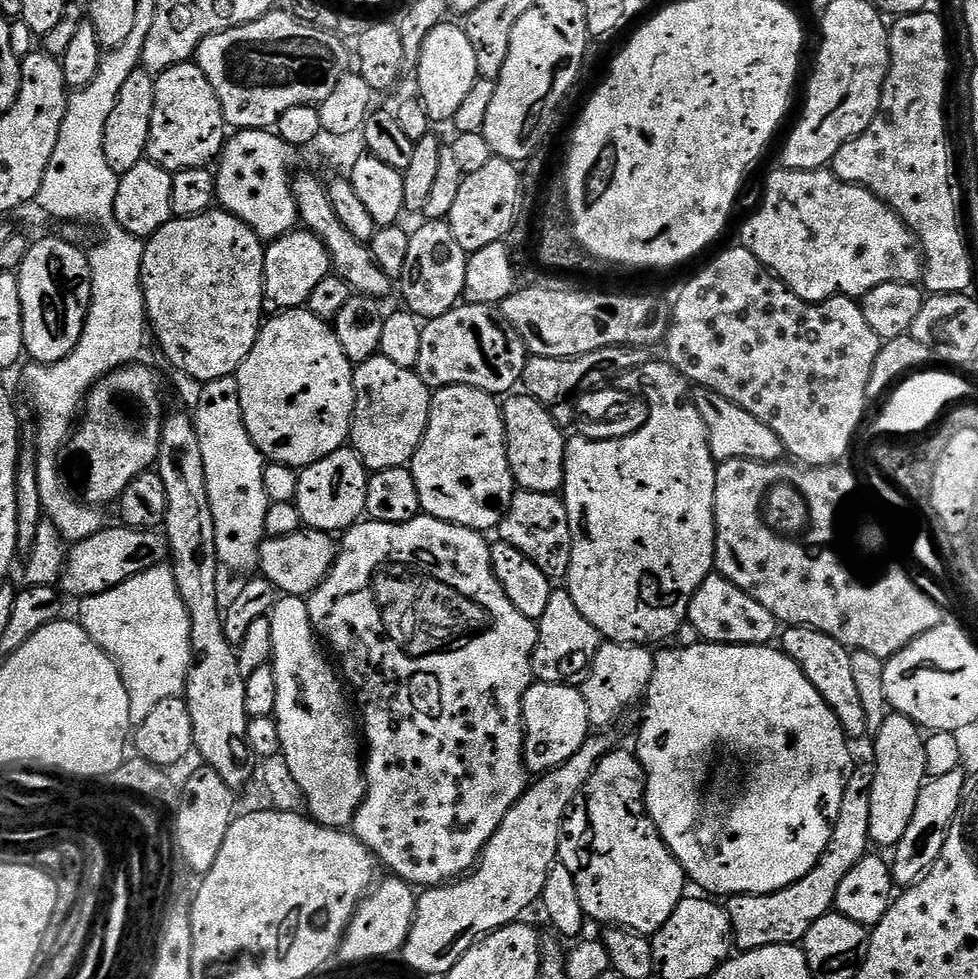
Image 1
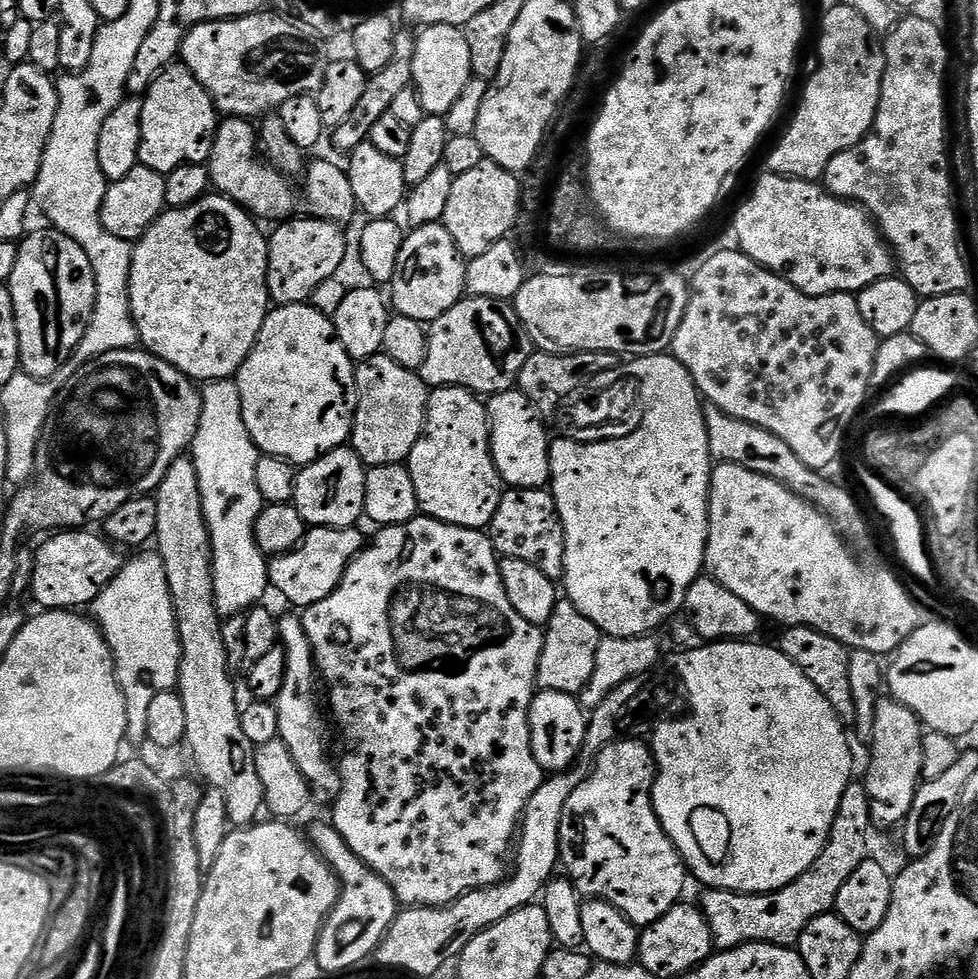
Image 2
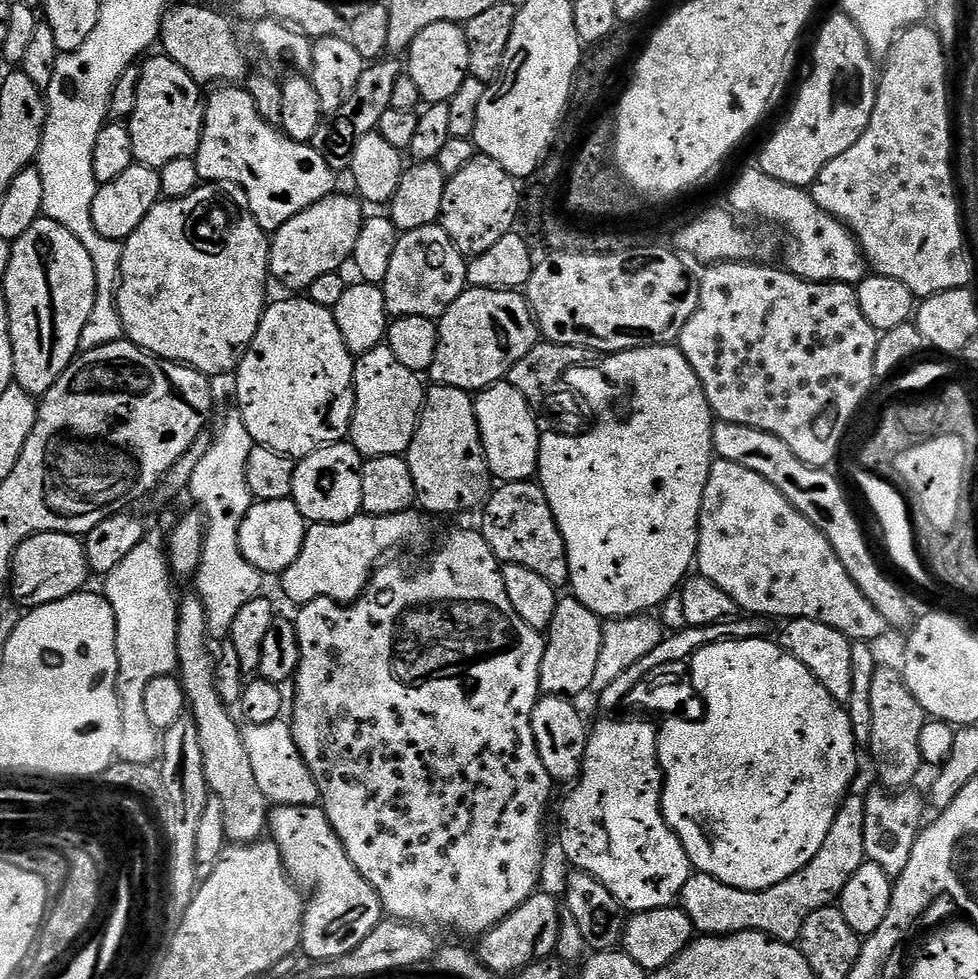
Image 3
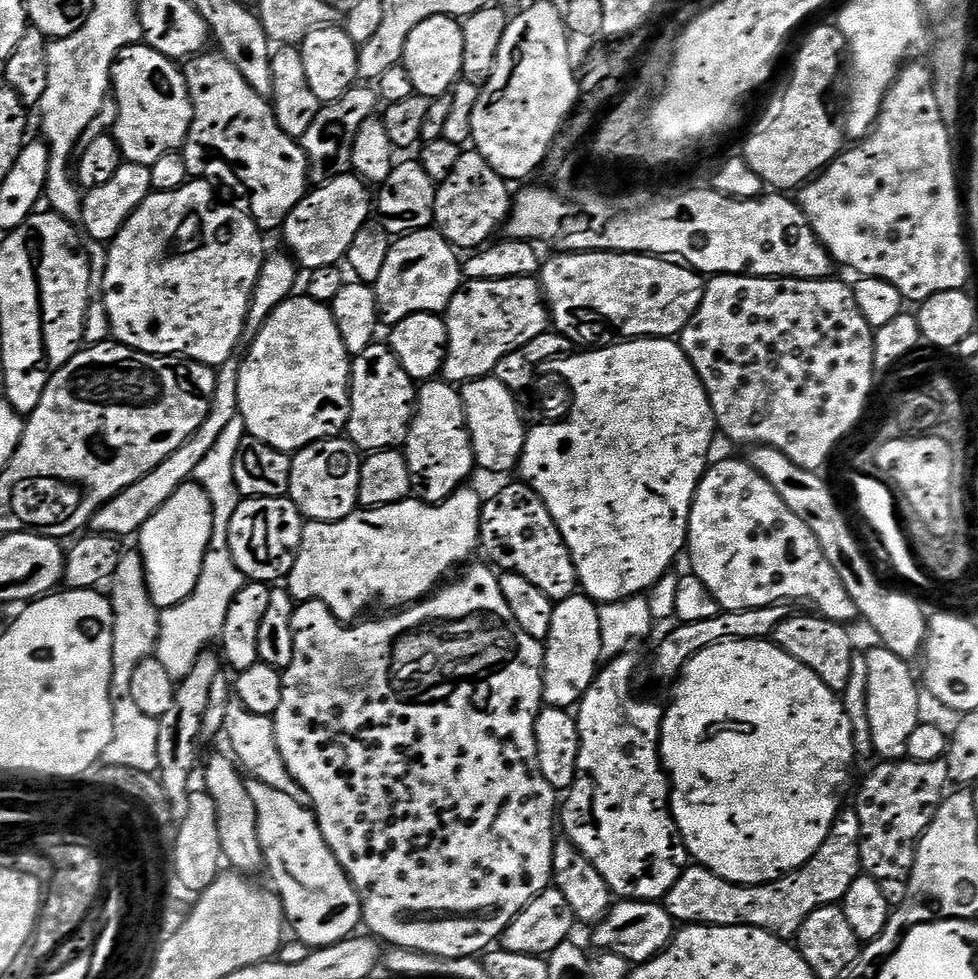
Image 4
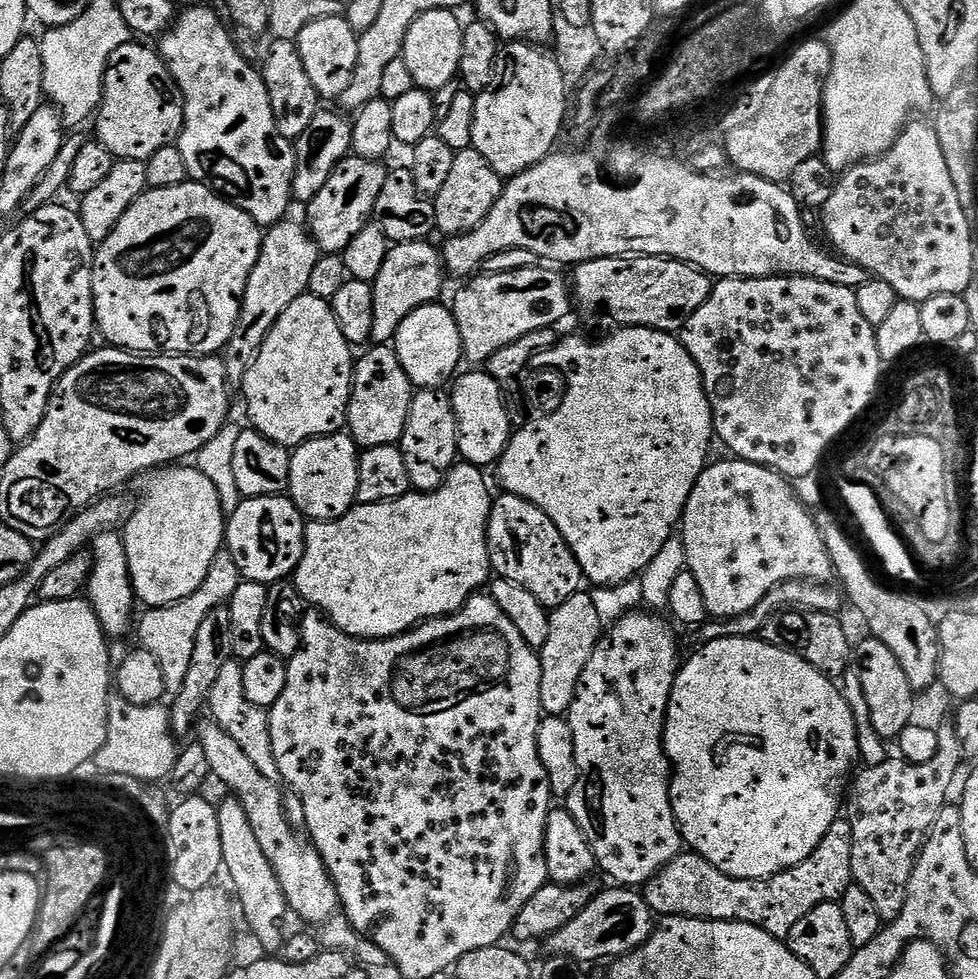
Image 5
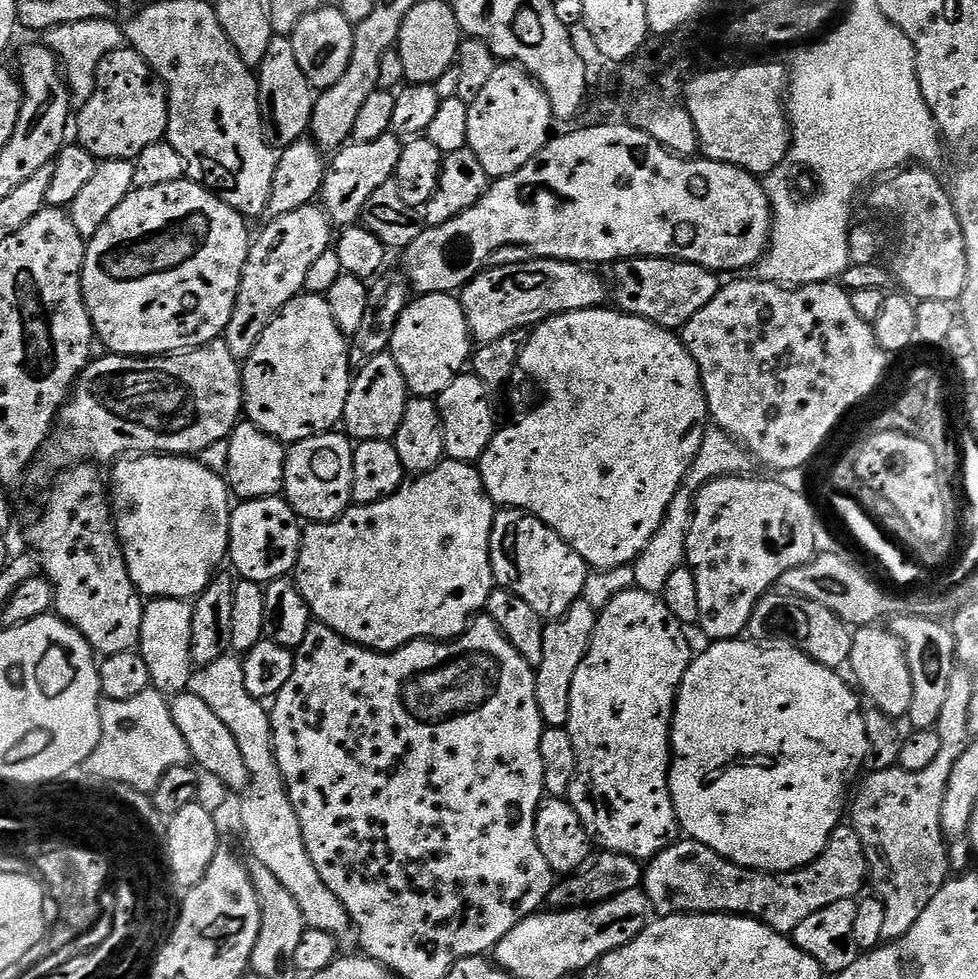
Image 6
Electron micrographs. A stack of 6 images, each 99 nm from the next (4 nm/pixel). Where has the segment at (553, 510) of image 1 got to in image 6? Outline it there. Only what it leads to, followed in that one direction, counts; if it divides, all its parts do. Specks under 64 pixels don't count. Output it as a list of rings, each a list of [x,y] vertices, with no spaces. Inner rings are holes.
[[[500,510],[490,534],[492,578],[499,587],[518,594],[545,621],[556,620],[584,595],[590,571],[587,562],[537,516],[519,510]]]

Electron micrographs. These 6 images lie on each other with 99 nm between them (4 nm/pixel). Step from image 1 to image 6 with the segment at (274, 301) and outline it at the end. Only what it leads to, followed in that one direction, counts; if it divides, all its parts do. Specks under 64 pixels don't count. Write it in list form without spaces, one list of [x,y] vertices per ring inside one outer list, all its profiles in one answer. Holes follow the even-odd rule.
[[[389,134],[373,140],[349,142],[333,155],[336,156],[333,160],[331,157],[324,173],[319,199],[333,225],[352,226],[363,217],[366,202],[370,202],[370,194],[374,194],[382,182],[395,177],[401,147],[401,137]]]

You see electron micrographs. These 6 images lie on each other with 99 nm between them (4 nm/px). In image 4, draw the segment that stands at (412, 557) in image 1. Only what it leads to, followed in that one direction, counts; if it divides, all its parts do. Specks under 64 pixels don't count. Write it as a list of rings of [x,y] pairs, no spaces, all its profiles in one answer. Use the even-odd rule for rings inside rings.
[[[484,563],[485,565],[475,564],[465,567],[455,579],[437,588],[432,595],[425,596],[416,604],[409,604],[406,608],[388,614],[392,616],[380,616],[377,620],[364,618],[351,624],[338,619],[320,600],[305,600],[297,603],[292,615],[294,658],[290,662],[290,666],[283,669],[282,702],[278,702],[278,710],[272,717],[274,734],[278,738],[278,748],[282,750],[282,760],[286,762],[286,768],[290,770],[292,777],[310,794],[310,807],[316,813],[316,821],[322,830],[322,838],[326,838],[326,846],[330,846],[330,850],[334,850],[334,858],[338,858],[342,870],[346,870],[350,882],[358,890],[362,914],[364,915],[363,927],[377,941],[383,942],[385,945],[414,950],[427,956],[437,956],[447,960],[457,960],[467,956],[476,958],[489,951],[503,937],[506,926],[510,926],[512,919],[532,899],[548,889],[552,884],[552,846],[558,839],[558,792],[557,789],[550,786],[550,782],[546,782],[546,778],[542,774],[538,762],[538,746],[536,745],[536,716],[540,713],[544,699],[544,646],[541,641],[530,638],[530,634],[526,634],[526,630],[522,630],[522,626],[518,626],[518,621],[514,619],[510,606],[506,606],[506,598],[502,598],[499,575],[487,563]]]

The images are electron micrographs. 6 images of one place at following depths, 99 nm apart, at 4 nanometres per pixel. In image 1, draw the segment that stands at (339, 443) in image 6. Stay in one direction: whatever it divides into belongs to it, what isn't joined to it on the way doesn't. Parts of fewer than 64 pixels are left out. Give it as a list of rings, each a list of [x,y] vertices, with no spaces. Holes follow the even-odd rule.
[[[348,446],[303,469],[298,475],[298,494],[294,501],[301,521],[309,528],[329,534],[340,534],[351,528],[365,515],[369,475],[360,455]]]

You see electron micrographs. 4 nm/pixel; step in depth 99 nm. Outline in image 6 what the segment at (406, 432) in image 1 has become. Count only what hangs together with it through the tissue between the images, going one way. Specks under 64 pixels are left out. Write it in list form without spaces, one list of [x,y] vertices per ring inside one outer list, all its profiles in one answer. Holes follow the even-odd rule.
[[[391,351],[378,354],[352,377],[342,421],[343,431],[356,442],[392,440],[398,434],[398,426],[402,426],[402,414],[406,414],[409,399],[406,378],[402,378],[402,370],[398,370],[398,362],[394,362]]]

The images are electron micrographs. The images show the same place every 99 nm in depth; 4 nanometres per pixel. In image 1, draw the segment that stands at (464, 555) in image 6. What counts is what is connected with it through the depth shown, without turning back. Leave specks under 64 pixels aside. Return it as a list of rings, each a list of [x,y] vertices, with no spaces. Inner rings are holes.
[[[307,526],[288,536],[266,538],[260,544],[259,575],[270,581],[277,593],[307,598],[328,577],[336,561],[338,544],[332,540],[335,539],[329,533]]]

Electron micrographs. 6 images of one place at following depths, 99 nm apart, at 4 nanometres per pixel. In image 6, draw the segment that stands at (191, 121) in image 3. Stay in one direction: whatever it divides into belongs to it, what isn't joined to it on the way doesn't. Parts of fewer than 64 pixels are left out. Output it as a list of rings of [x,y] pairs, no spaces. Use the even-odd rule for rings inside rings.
[[[121,46],[106,54],[98,66],[94,94],[79,105],[74,116],[75,139],[101,160],[135,161],[146,146],[168,135],[168,91],[151,66],[130,46]]]

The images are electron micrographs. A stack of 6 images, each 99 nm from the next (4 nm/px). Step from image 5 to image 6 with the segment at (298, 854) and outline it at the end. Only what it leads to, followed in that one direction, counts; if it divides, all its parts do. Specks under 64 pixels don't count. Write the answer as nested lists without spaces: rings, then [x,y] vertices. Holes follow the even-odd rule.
[[[190,691],[171,697],[170,707],[174,726],[178,726],[195,767],[201,773],[218,778],[233,793],[243,793],[248,786],[246,761],[242,758],[242,750],[238,750],[238,742],[234,742],[234,734],[226,730],[222,718],[218,718],[218,714],[214,714],[214,710],[210,710],[202,698]]]

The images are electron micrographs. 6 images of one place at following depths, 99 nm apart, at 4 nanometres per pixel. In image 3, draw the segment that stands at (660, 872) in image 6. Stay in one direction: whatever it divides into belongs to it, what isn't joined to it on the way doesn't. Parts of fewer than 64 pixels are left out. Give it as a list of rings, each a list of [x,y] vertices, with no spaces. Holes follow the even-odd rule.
[[[849,794],[845,796],[838,814],[834,814],[834,823],[830,826],[830,834],[826,834],[826,842],[822,842],[822,850],[798,870],[786,882],[778,882],[778,886],[770,886],[761,892],[738,890],[734,886],[726,886],[705,872],[693,871],[692,877],[680,891],[679,903],[684,913],[690,918],[693,929],[705,936],[733,936],[736,932],[761,932],[780,940],[784,944],[799,941],[802,926],[814,910],[831,908],[839,901],[842,890],[846,890],[846,882],[854,878],[854,874],[866,862],[866,806],[865,797]]]

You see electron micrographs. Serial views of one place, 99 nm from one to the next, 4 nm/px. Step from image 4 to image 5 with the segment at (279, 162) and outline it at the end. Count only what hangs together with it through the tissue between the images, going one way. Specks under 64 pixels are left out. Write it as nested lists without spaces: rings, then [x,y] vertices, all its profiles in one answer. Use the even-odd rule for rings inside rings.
[[[188,8],[185,12],[183,9],[173,20],[171,29],[159,37],[158,51],[184,100],[184,125],[178,147],[189,177],[195,183],[209,185],[212,191],[246,210],[246,214],[250,214],[254,222],[261,226],[280,223],[289,215],[288,204],[293,203],[292,178],[296,149],[293,141],[278,134],[263,75],[244,61],[243,54],[220,21],[219,14],[212,8]]]

